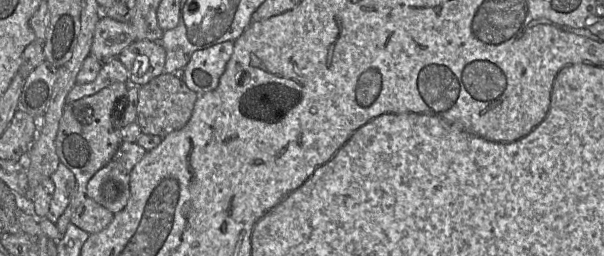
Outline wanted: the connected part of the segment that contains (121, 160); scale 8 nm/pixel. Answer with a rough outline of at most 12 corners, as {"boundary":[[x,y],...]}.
{"boundary":[[122,141],[87,184],[86,195],[113,214],[130,197],[130,174],[146,150]]}

